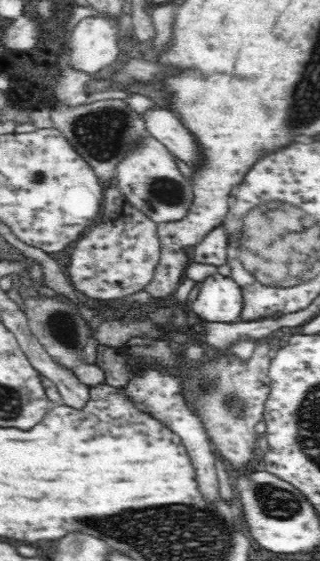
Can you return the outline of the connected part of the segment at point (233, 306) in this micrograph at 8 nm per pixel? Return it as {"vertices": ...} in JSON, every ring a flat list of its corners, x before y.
{"vertices":[[215,274,199,283,198,295,191,305,199,319,211,323,239,321,244,301,242,291,231,277]]}

